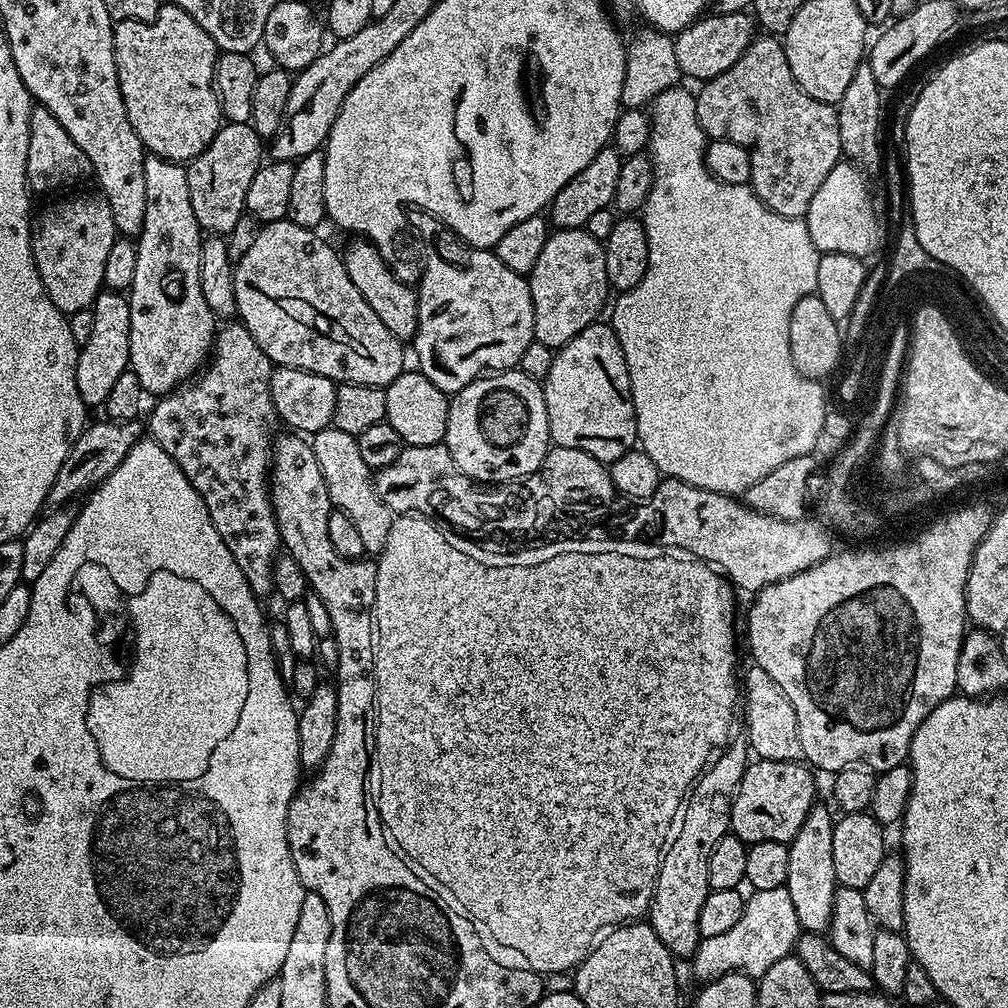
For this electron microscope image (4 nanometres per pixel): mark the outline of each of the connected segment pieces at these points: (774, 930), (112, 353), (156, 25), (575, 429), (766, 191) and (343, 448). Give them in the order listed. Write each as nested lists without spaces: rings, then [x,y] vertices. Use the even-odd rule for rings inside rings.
[[[786,886],[754,890],[745,899],[742,916],[733,929],[717,937],[701,937],[690,958],[692,970],[702,982],[716,980],[730,972],[743,972],[759,980],[778,958],[788,956],[795,949],[796,940],[801,934],[794,902]]]
[[[101,291],[92,305],[93,329],[85,344],[79,345],[76,358],[76,381],[78,394],[86,406],[103,406],[110,395],[114,381],[129,371],[130,354],[130,306],[127,295],[119,291]]]
[[[165,3],[150,22],[122,20],[113,27],[114,58],[118,70],[118,86],[130,126],[151,155],[177,162],[191,162],[214,138],[222,123],[220,99],[216,97],[216,58],[214,38],[206,34],[190,14],[178,6]]]
[[[611,323],[586,326],[570,342],[555,349],[555,354],[554,366],[542,382],[551,443],[557,448],[582,450],[605,466],[633,451],[638,437],[630,374]]]
[[[771,34],[757,35],[730,70],[718,74],[718,78],[707,81],[701,88],[704,89],[695,93],[696,113],[705,137],[738,142],[738,146],[746,148],[750,154],[750,187],[756,196],[774,214],[803,218],[826,174],[842,160],[836,105],[818,102],[818,98],[810,98],[798,86],[794,74],[790,74],[783,43]]]
[[[331,426],[322,429],[311,437],[314,458],[318,458],[318,466],[322,466],[322,478],[326,478],[326,490],[332,499],[335,511],[344,512],[350,522],[358,529],[362,537],[365,553],[383,553],[386,538],[392,533],[394,514],[383,504],[376,493],[373,469],[362,462],[358,451],[356,437],[346,434],[346,430],[338,430]]]

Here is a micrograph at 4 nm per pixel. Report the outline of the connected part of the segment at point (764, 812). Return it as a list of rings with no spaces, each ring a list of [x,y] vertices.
[[[753,759],[732,798],[730,832],[745,844],[782,842],[791,844],[806,814],[817,803],[813,769],[804,762]]]

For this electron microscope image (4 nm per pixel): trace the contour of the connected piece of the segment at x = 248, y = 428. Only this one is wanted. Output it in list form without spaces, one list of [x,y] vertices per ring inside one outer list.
[[[225,324],[228,325],[217,331],[211,357],[203,371],[155,401],[148,424],[146,416],[146,432],[158,442],[158,446],[162,446],[162,450],[166,450],[166,454],[170,454],[170,458],[174,458],[174,462],[178,462],[190,486],[198,490],[202,502],[206,502],[206,510],[210,510],[210,522],[214,522],[214,530],[222,534],[222,542],[226,542],[226,550],[230,550],[234,562],[238,562],[242,578],[246,578],[256,597],[264,598],[267,592],[273,591],[272,568],[282,552],[270,491],[270,469],[274,463],[274,441],[278,435],[278,417],[270,394],[274,365],[262,346],[254,342],[244,324]]]

